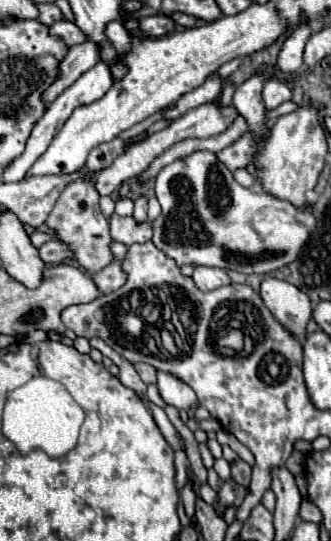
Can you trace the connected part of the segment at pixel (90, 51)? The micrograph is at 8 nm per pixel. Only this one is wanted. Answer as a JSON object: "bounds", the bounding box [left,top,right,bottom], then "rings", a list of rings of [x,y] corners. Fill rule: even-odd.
{"bounds":[42,44,98,104],"rings":[[[78,44],[68,50],[64,60],[58,64],[58,76],[56,80],[48,86],[48,90],[42,92],[42,102],[52,104],[68,86],[72,86],[78,76],[82,76],[86,70],[90,70],[98,62],[98,50],[94,44]]]}

